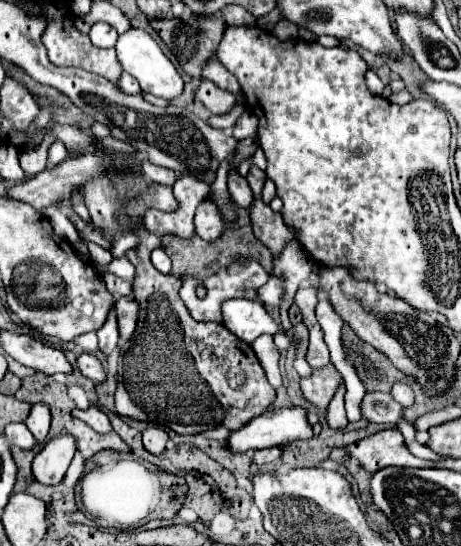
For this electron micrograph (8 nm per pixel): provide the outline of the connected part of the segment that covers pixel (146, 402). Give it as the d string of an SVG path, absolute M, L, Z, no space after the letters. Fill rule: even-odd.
M144 224L142 228L138 228L138 232L130 232L130 234L140 238L140 244L126 252L126 258L136 268L132 292L134 292L134 300L140 304L140 312L138 312L138 324L136 324L134 336L130 336L130 346L120 356L118 390L120 386L124 388L126 400L116 400L116 412L120 416L126 416L138 422L148 422L148 424L172 430L176 434L196 434L196 432L214 430L220 426L232 430L232 428L244 426L248 420L266 412L266 408L274 402L276 392L268 384L266 374L254 350L250 348L250 344L246 344L244 340L238 340L238 336L230 336L224 324L194 320L178 296L178 290L182 284L180 278L158 272L150 262L150 252L160 246L160 238L146 232ZM232 370L238 370L244 376L244 384L238 388L230 386L230 376L234 374Z

